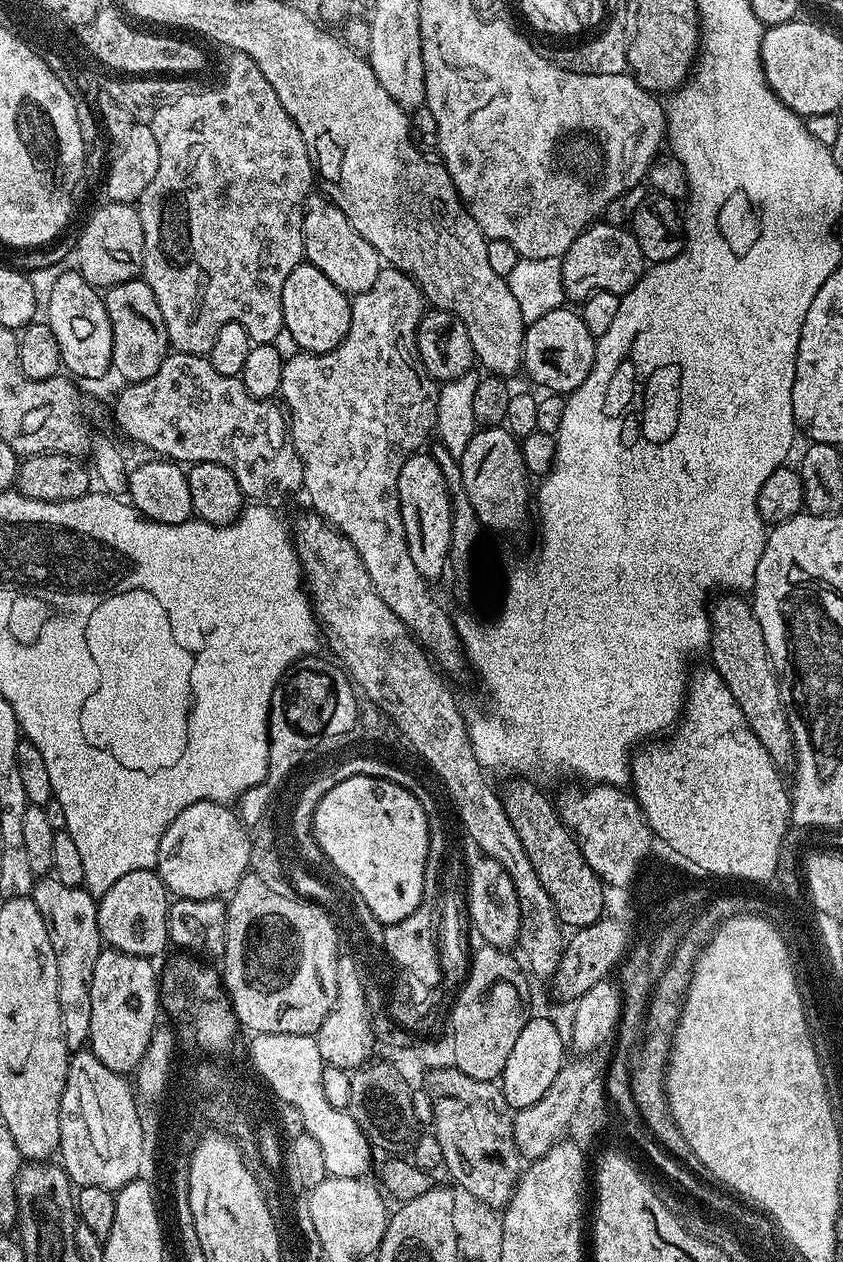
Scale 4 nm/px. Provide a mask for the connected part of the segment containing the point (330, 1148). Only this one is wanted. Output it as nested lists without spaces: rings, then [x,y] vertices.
[[[256,1034],[251,1037],[252,1045],[250,1043],[247,1045],[246,1052],[247,1055],[252,1055],[252,1064],[256,1067],[256,1072],[261,1076],[262,1079],[265,1080],[263,1083],[267,1085],[270,1089],[272,1096],[276,1098],[277,1101],[283,1102],[285,1104],[292,1104],[292,1108],[294,1111],[300,1115],[300,1120],[304,1123],[303,1131],[310,1138],[314,1138],[314,1142],[318,1142],[318,1147],[322,1149],[322,1162],[326,1162],[326,1170],[328,1171],[329,1176],[337,1176],[338,1178],[364,1178],[369,1175],[368,1171],[373,1171],[374,1168],[374,1160],[372,1164],[372,1152],[374,1153],[373,1145],[369,1144],[368,1139],[366,1138],[366,1134],[362,1129],[358,1126],[358,1122],[354,1122],[354,1118],[351,1114],[347,1112],[347,1110],[343,1108],[335,1108],[334,1106],[330,1106],[330,1102],[326,1098],[326,1093],[322,1091],[322,1082],[320,1081],[320,1072],[325,1068],[324,1059],[322,1058],[322,1054],[318,1054],[318,1046],[316,1045],[315,1035],[310,1036],[299,1036],[298,1034]]]

